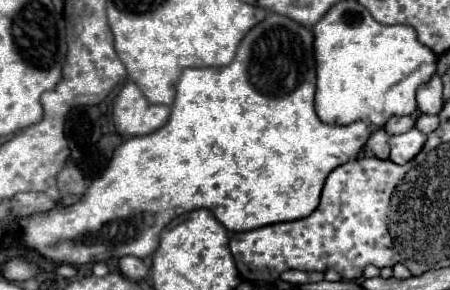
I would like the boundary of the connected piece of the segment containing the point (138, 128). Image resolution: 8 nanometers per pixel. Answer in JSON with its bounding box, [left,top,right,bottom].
[114,81,168,137]

